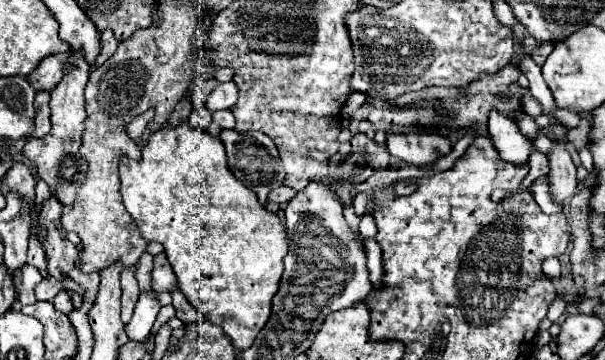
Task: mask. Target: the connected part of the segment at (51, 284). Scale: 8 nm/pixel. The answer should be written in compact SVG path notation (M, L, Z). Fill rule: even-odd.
M49 275L47 279L41 279L41 283L35 287L35 297L39 301L53 301L59 291L73 291L73 293L85 295L85 289L81 285L77 285L71 277L65 277L63 281L59 281Z

